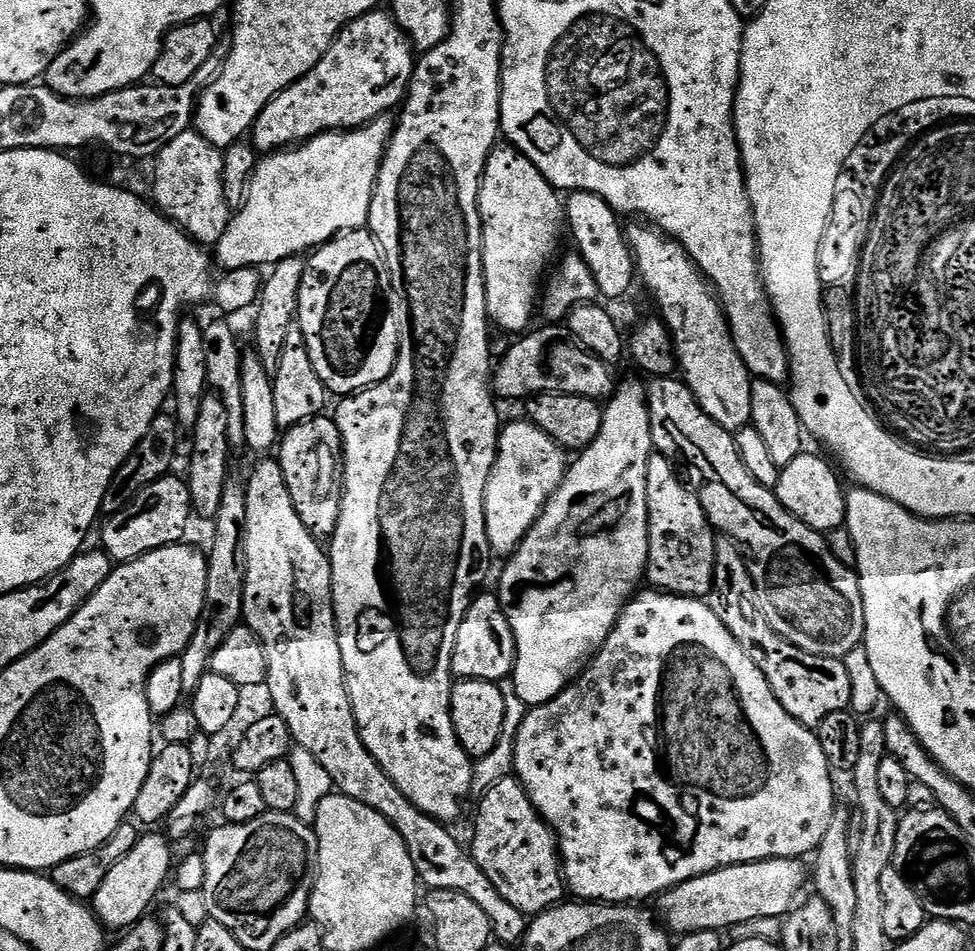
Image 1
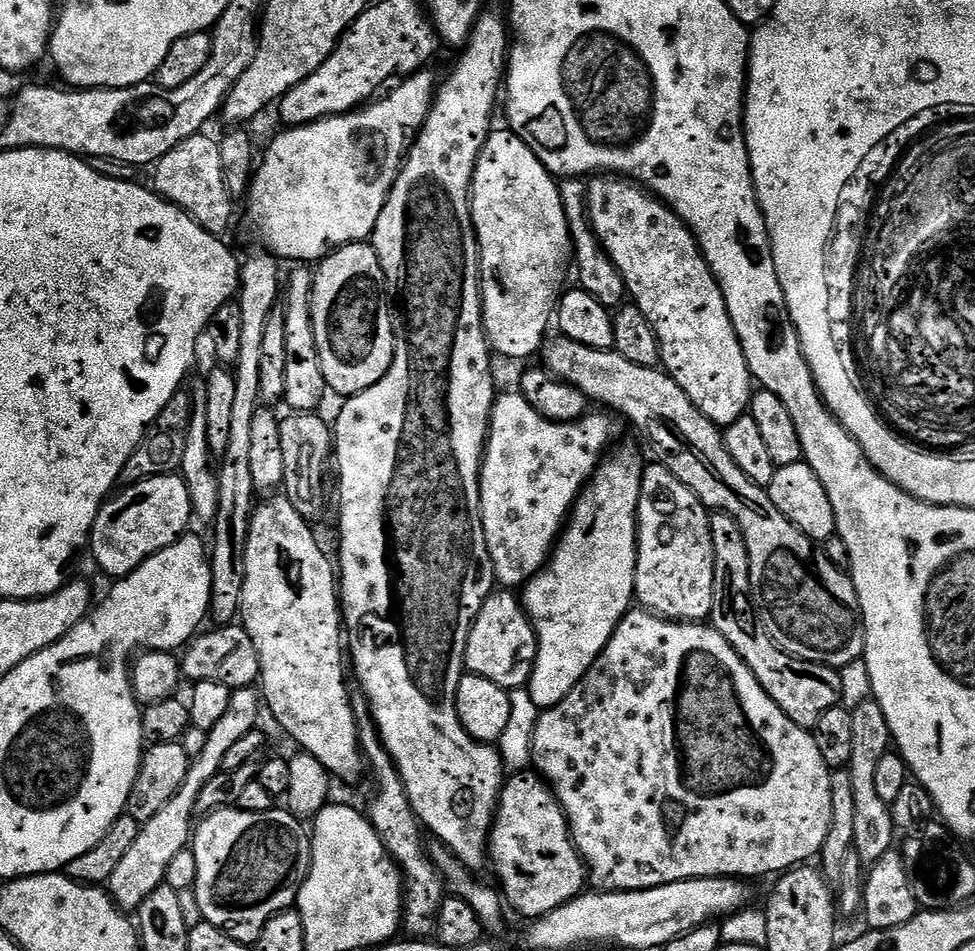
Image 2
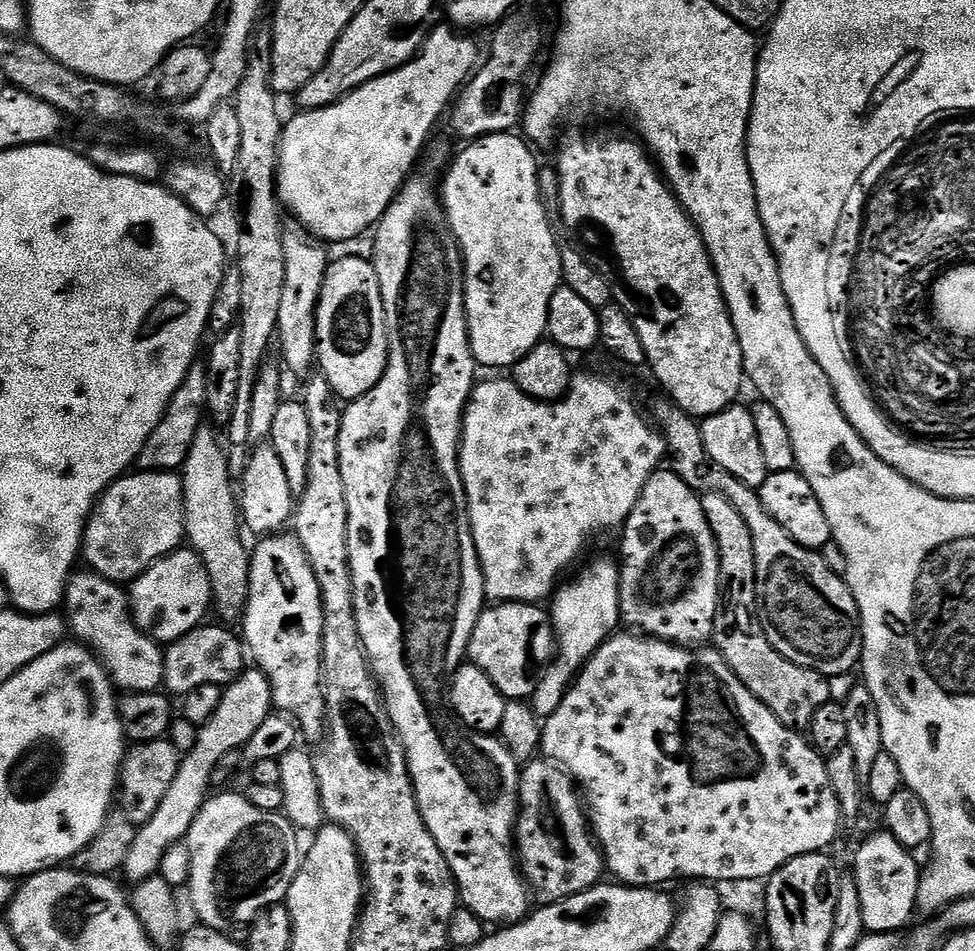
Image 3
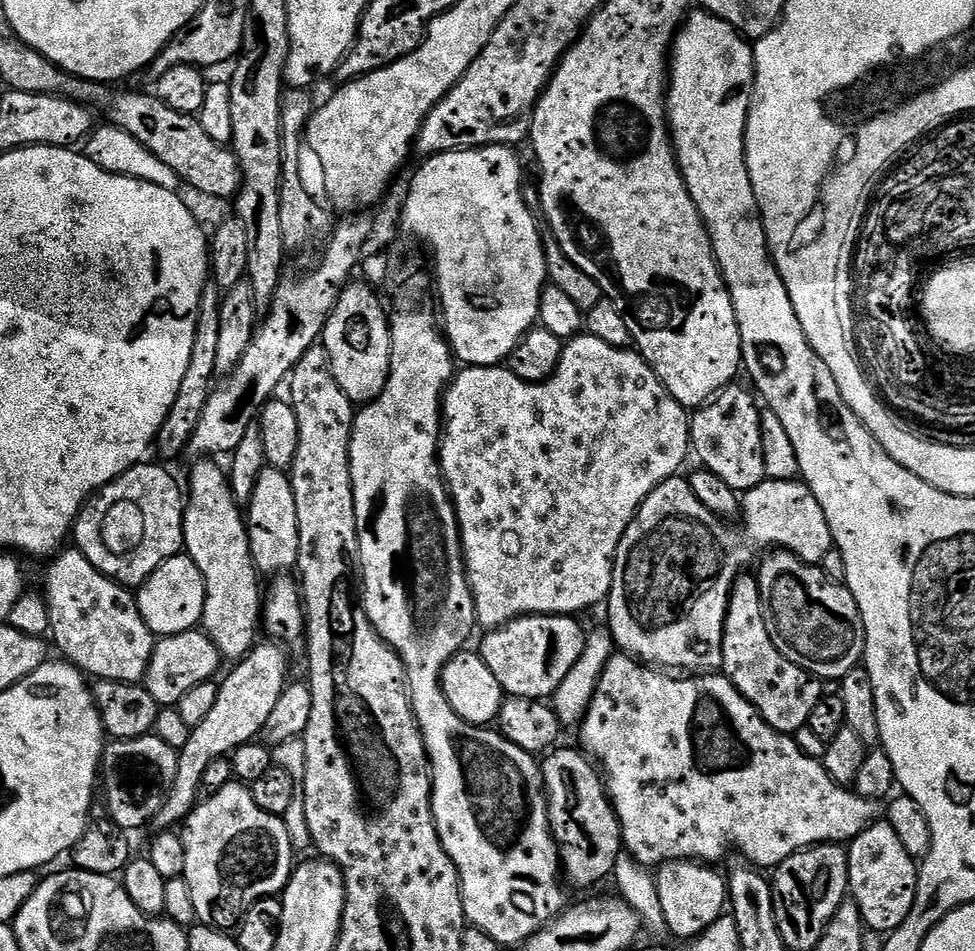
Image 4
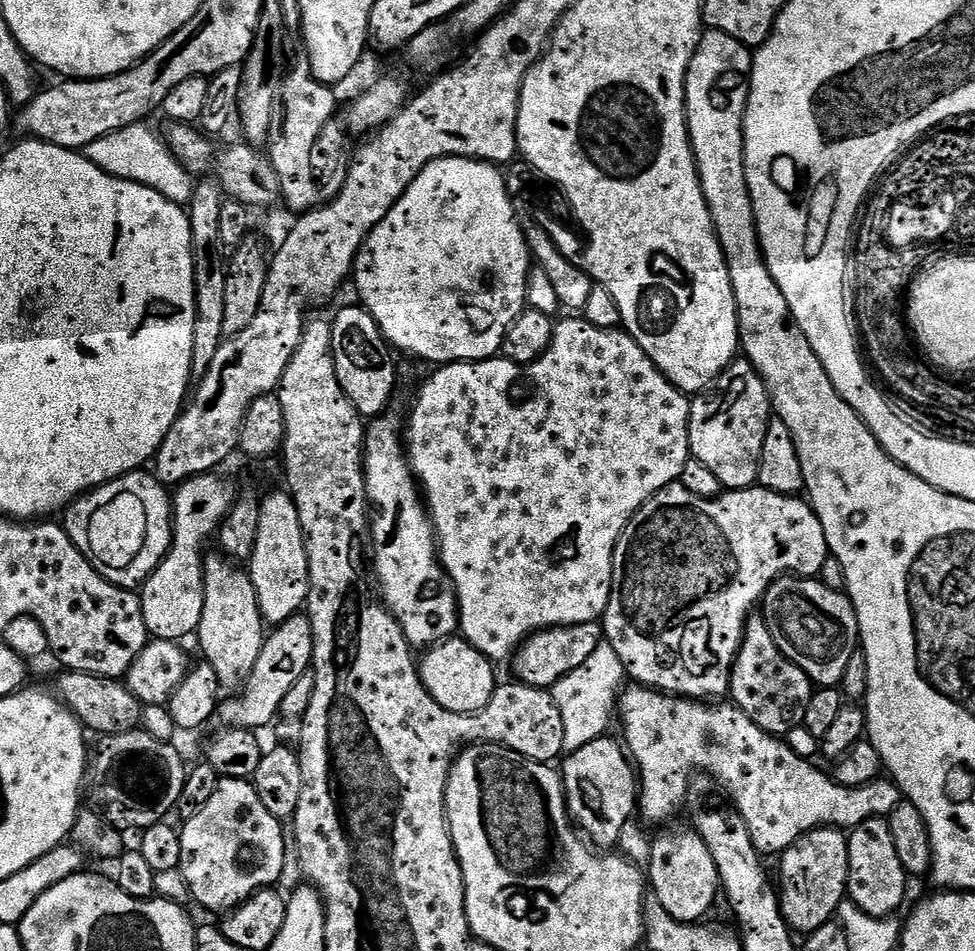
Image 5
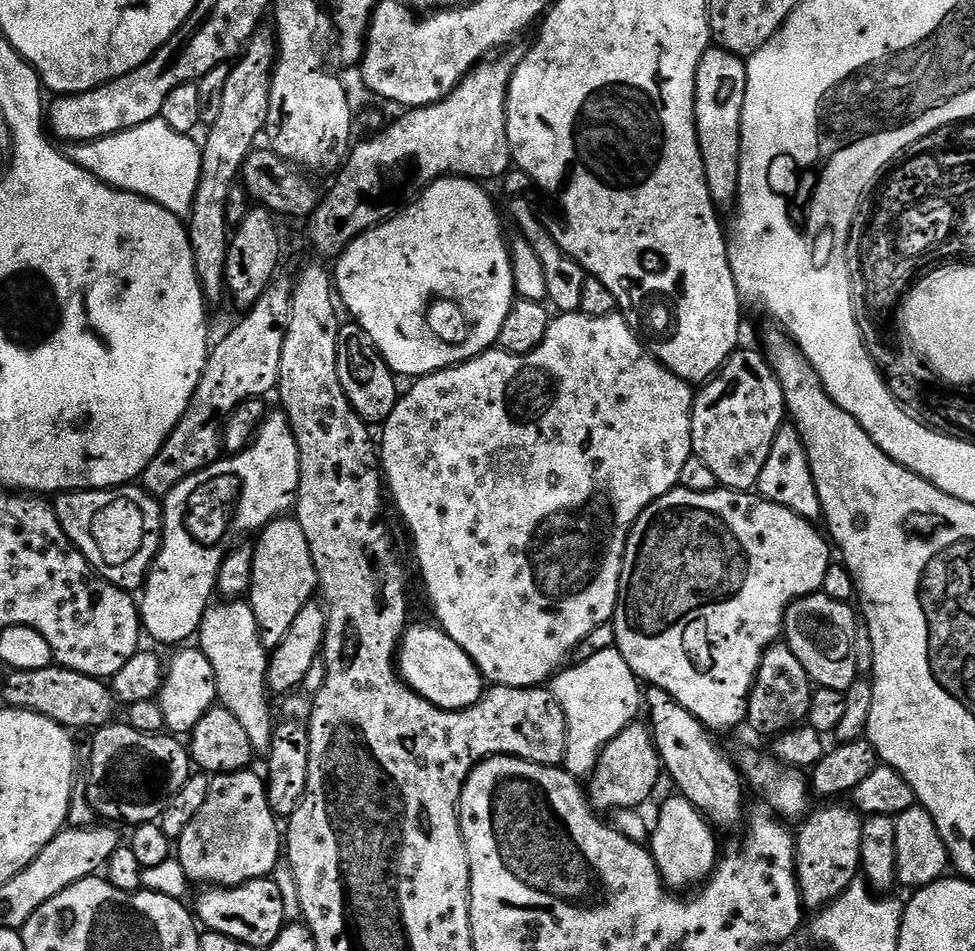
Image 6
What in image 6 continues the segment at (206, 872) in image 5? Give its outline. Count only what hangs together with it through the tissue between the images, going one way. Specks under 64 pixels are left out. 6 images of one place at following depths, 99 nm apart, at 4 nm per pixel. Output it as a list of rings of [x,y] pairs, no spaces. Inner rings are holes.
[[[252,770],[217,775],[206,794],[206,802],[202,802],[202,810],[198,810],[194,822],[186,826],[178,841],[182,870],[186,870],[189,881],[201,880],[201,885],[221,888],[237,888],[251,880],[271,877],[282,860],[282,828],[276,824],[278,817],[270,810],[268,790],[261,777],[259,780]]]

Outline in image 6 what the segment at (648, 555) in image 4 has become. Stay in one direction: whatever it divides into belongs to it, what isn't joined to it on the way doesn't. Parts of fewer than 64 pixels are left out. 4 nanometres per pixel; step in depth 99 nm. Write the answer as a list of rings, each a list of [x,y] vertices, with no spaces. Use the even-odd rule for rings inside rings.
[[[677,486],[650,506],[646,506],[646,510],[642,510],[638,522],[634,522],[628,535],[626,554],[622,558],[622,578],[618,586],[616,615],[610,621],[616,631],[614,646],[622,654],[622,658],[626,658],[626,666],[634,670],[636,679],[645,685],[669,692],[713,733],[721,734],[720,732],[728,732],[739,724],[743,725],[748,718],[748,695],[752,693],[756,671],[762,662],[764,651],[781,639],[784,615],[788,613],[788,607],[804,596],[813,596],[815,592],[821,591],[826,570],[834,562],[834,552],[825,533],[821,529],[820,533],[816,527],[813,521],[794,514],[794,510],[786,510],[786,506],[778,506],[748,490],[691,492]]]

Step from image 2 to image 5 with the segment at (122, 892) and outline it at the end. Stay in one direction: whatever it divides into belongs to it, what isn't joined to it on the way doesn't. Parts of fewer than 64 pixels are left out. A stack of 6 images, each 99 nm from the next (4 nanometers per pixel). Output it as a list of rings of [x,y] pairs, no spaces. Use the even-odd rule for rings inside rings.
[[[297,614],[267,633],[258,654],[258,662],[254,662],[254,670],[250,670],[250,678],[244,683],[242,695],[239,698],[225,699],[221,703],[218,709],[221,725],[249,730],[268,728],[281,715],[283,698],[311,667],[312,621],[307,615]],[[240,698],[241,700],[236,700]]]

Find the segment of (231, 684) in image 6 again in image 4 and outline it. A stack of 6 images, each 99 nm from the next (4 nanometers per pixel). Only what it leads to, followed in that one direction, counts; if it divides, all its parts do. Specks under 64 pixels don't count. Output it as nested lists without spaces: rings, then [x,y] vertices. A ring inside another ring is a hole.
[[[200,458],[195,461],[196,465],[192,468],[192,473],[188,476],[188,484],[186,480],[186,503],[184,506],[184,546],[183,551],[194,562],[194,566],[198,566],[198,570],[202,570],[202,578],[206,582],[206,606],[204,607],[204,618],[202,621],[202,631],[212,640],[214,646],[219,650],[221,657],[225,661],[239,662],[256,647],[258,637],[256,631],[259,633],[262,628],[262,584],[260,588],[260,580],[262,581],[261,573],[256,570],[256,563],[252,557],[250,550],[250,538],[248,537],[248,525],[246,523],[245,513],[242,511],[241,505],[236,503],[234,494],[230,490],[230,482],[228,481],[228,473],[223,467],[220,468],[215,459]]]

